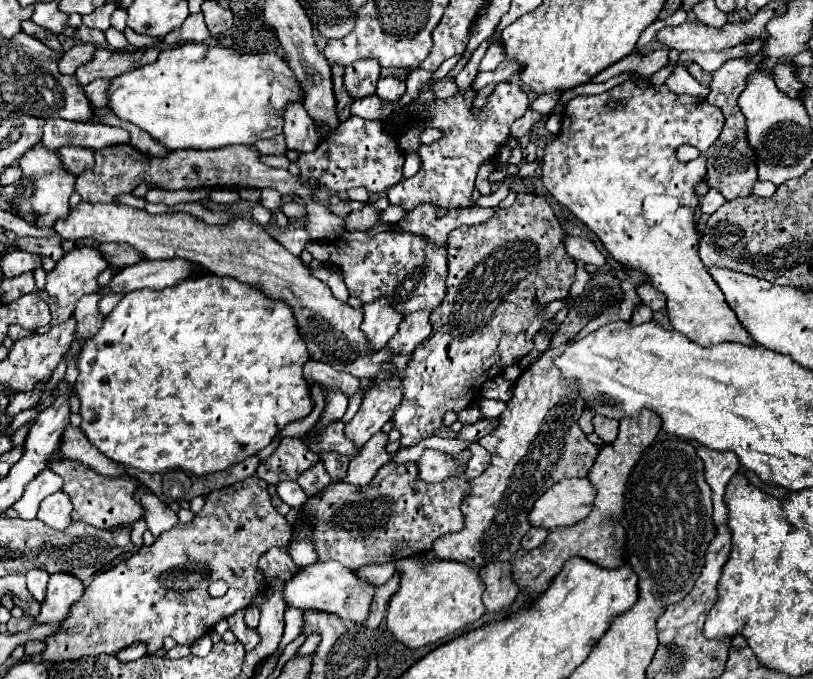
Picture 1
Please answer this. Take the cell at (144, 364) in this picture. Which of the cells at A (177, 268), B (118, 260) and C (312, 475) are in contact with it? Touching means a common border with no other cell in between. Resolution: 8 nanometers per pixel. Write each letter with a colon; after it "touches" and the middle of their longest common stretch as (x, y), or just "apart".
A: touches (156, 289)
B: apart
C: apart

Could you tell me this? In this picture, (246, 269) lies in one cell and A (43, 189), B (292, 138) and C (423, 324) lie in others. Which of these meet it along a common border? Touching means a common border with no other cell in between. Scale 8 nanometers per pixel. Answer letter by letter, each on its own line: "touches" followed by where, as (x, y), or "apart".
A: touches (63, 219)
B: apart
C: touches (390, 350)

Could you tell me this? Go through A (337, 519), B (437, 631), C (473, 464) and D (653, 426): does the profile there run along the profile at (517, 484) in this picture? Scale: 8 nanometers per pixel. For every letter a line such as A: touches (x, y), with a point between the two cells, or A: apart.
A: touches (461, 513)
B: touches (453, 560)
C: touches (488, 461)
D: touches (593, 462)

